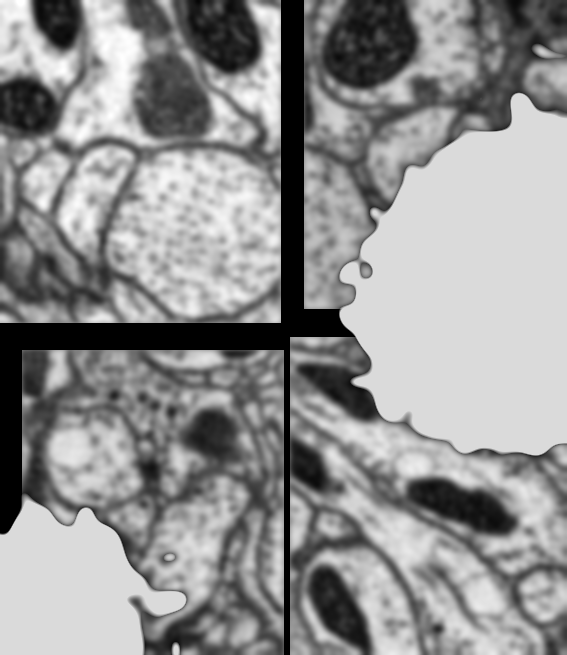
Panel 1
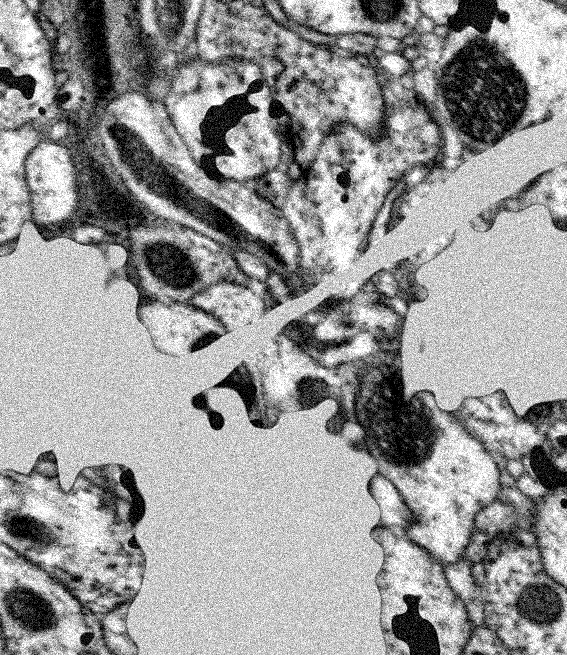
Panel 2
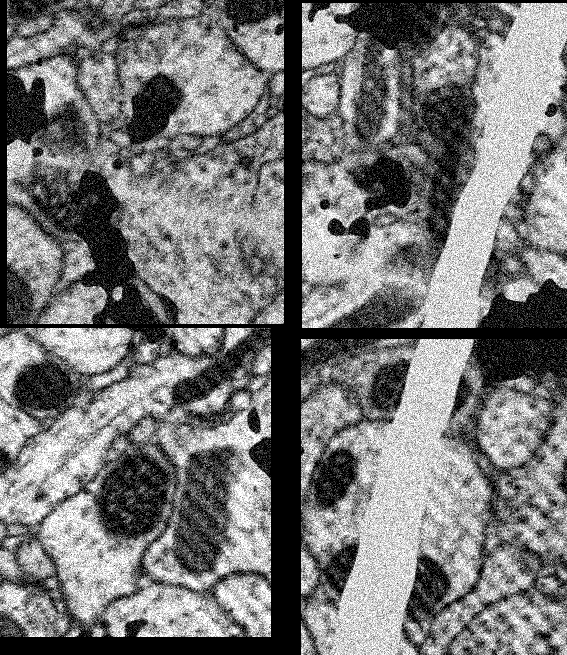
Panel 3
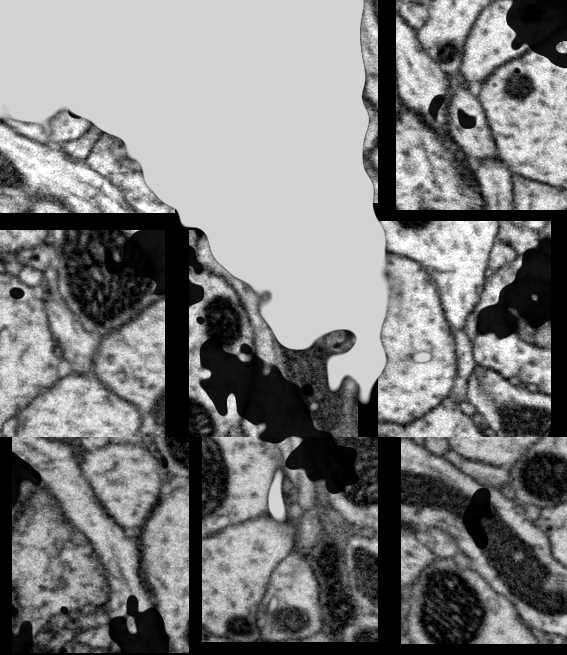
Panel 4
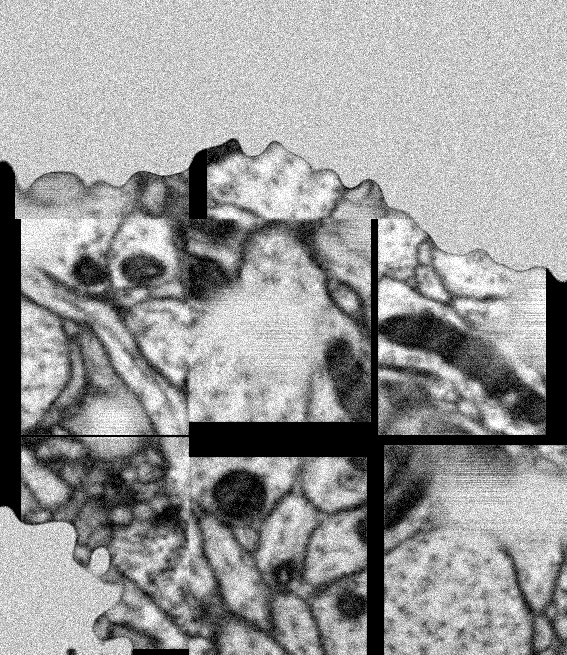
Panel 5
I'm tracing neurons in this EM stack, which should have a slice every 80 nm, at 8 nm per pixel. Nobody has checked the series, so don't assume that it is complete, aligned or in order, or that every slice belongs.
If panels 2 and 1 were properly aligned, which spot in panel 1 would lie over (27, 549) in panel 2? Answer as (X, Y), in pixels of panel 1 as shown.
(433, 514)

